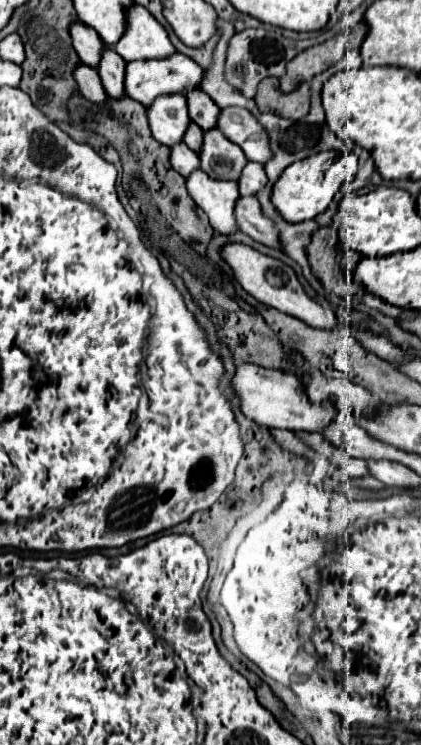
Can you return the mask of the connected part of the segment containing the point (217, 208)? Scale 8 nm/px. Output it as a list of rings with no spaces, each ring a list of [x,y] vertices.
[[[195,170],[187,178],[187,190],[199,208],[209,216],[211,226],[231,236],[239,230],[235,220],[235,206],[239,200],[239,184],[229,180],[213,180],[203,170]]]

